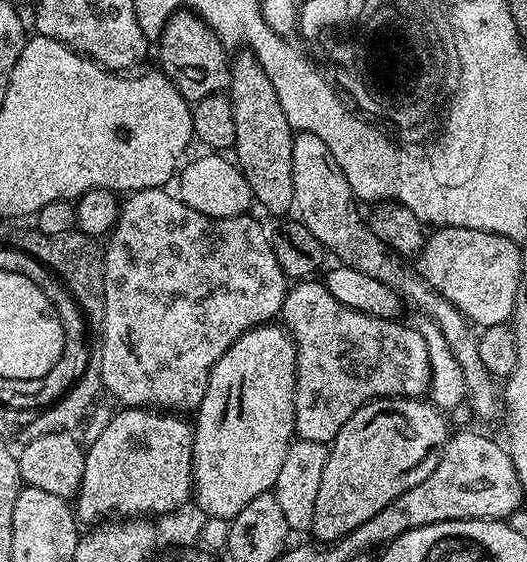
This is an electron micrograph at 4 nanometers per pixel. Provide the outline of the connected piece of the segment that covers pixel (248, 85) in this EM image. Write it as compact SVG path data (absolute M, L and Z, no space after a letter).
M239 50L244 52L234 53L231 60L231 87L229 89L229 95L231 97L231 105L233 106L233 126L235 127L235 147L233 149L234 159L237 161L237 165L240 171L243 173L245 179L248 180L248 184L254 192L254 199L257 204L264 208L267 212L272 212L273 215L283 218L292 211L291 203L293 202L293 142L295 137L293 135L293 129L291 123L285 118L285 110L281 110L281 98L277 98L277 90L273 86L273 82L269 82L269 74L265 74L265 70L261 66L261 62L255 57L255 53L250 50Z

